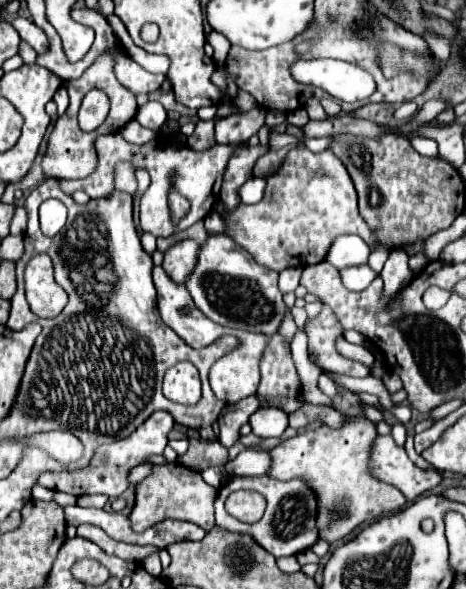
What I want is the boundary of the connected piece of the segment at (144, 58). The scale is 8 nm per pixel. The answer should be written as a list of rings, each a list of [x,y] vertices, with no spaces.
[[[133,42],[123,44],[123,46],[125,46],[127,54],[129,54],[137,64],[141,64],[145,70],[149,70],[149,72],[153,72],[153,74],[167,74],[167,70],[169,70],[169,58],[167,58],[165,54],[149,54],[149,52],[137,48]]]

